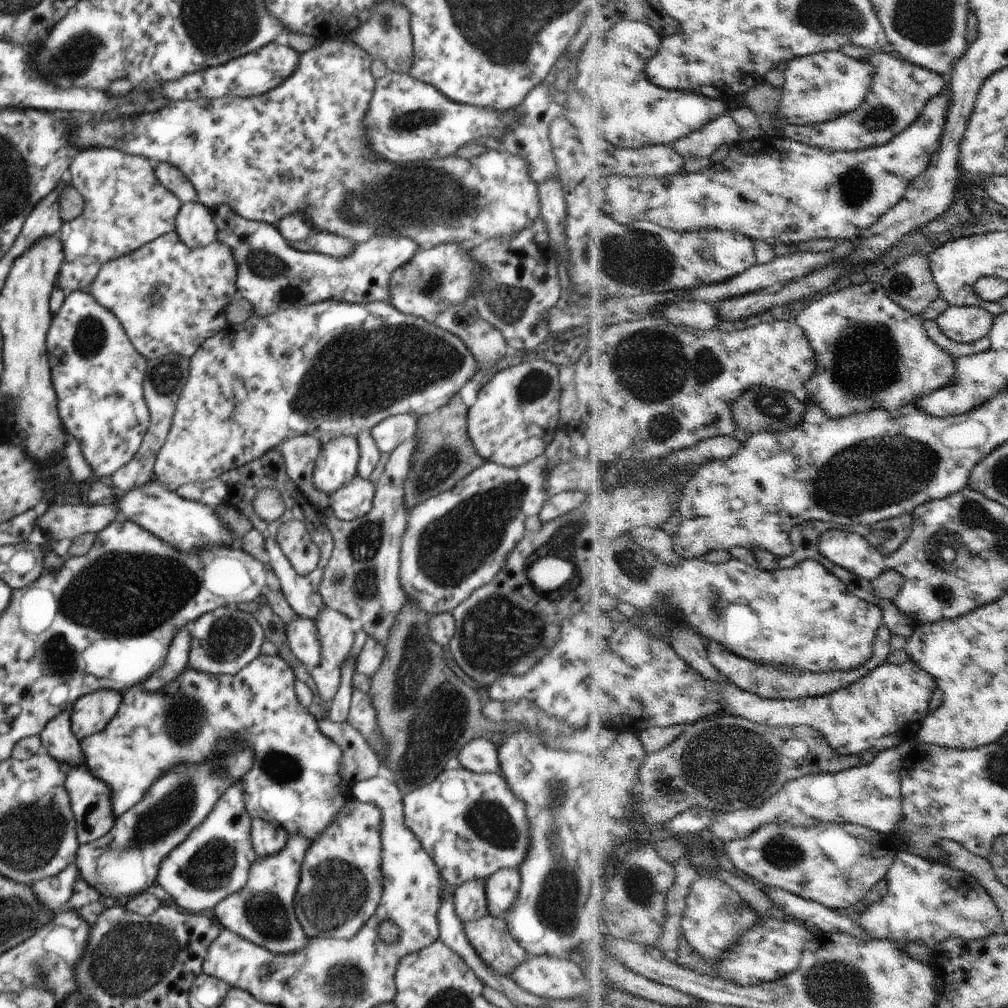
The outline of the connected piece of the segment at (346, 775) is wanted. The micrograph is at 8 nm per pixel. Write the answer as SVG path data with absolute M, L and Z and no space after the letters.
M326 718L317 724L319 732L340 748L340 780L348 788L381 772L374 750L346 720L334 723Z

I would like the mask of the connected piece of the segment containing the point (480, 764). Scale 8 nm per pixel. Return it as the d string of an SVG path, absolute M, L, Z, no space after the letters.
M477 737L459 747L457 762L474 773L497 773L496 741L493 737Z

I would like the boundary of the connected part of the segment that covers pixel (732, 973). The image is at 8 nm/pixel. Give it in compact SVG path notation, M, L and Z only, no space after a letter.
M761 914L759 916L760 923L749 929L740 938L740 942L733 946L732 951L714 965L714 974L717 977L747 986L783 979L798 970L807 943L816 936L803 921L793 916L787 920Z

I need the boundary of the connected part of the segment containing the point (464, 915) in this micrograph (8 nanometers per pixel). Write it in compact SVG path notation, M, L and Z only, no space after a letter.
M484 880L465 881L452 890L453 912L462 924L487 914Z

